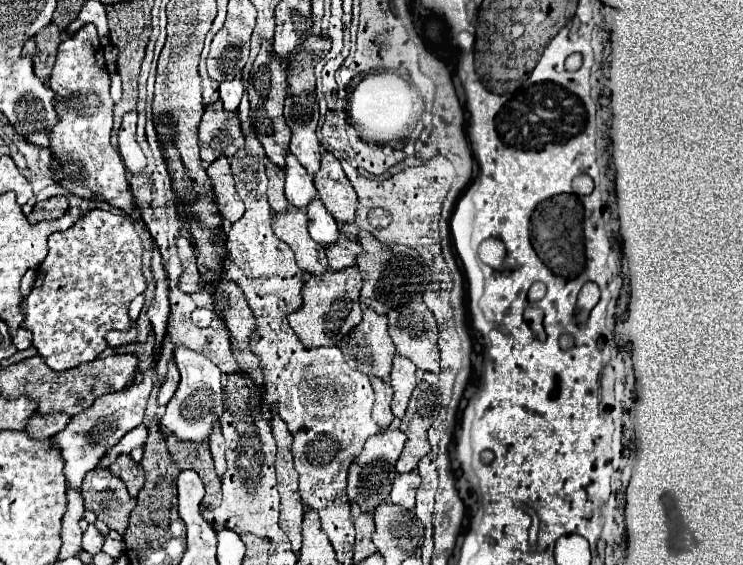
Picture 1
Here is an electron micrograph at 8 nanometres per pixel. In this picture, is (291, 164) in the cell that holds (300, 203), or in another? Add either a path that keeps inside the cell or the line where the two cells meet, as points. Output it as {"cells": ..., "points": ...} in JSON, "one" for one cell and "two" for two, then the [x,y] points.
{"cells":"one","points":[[296,165]]}

